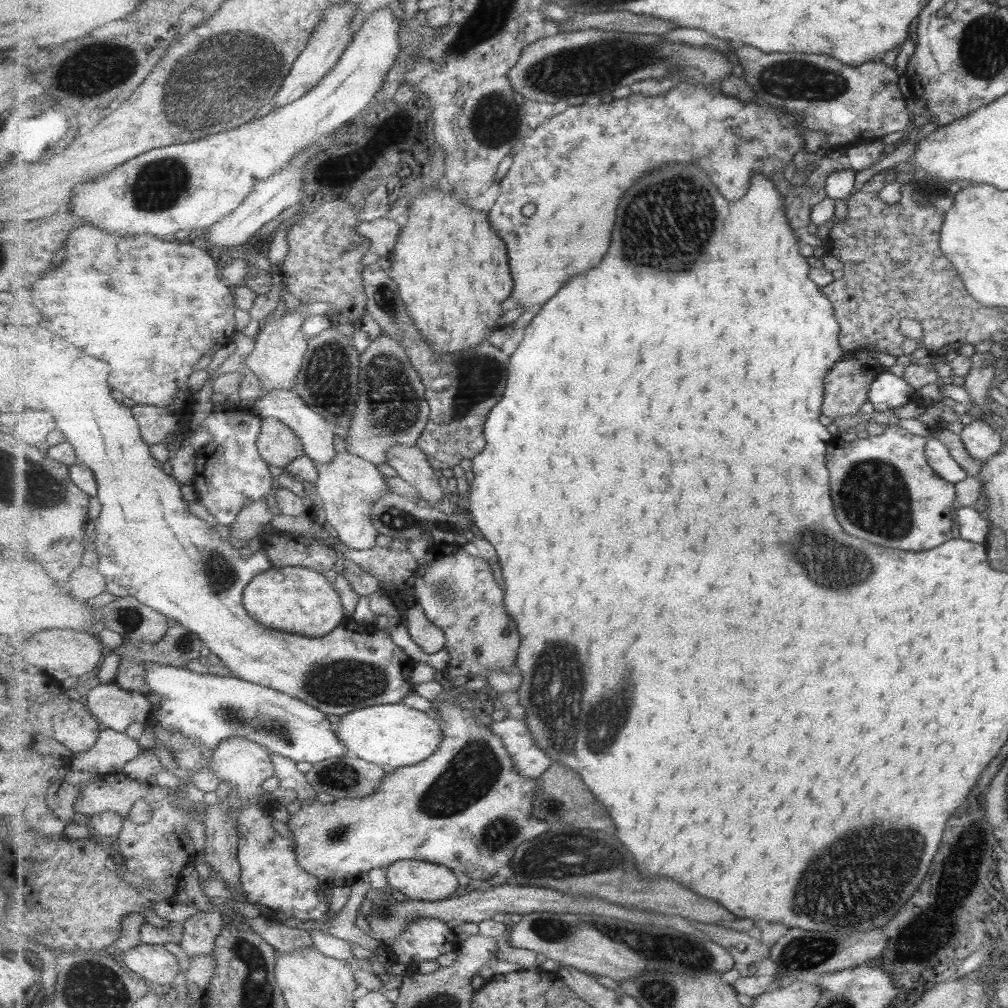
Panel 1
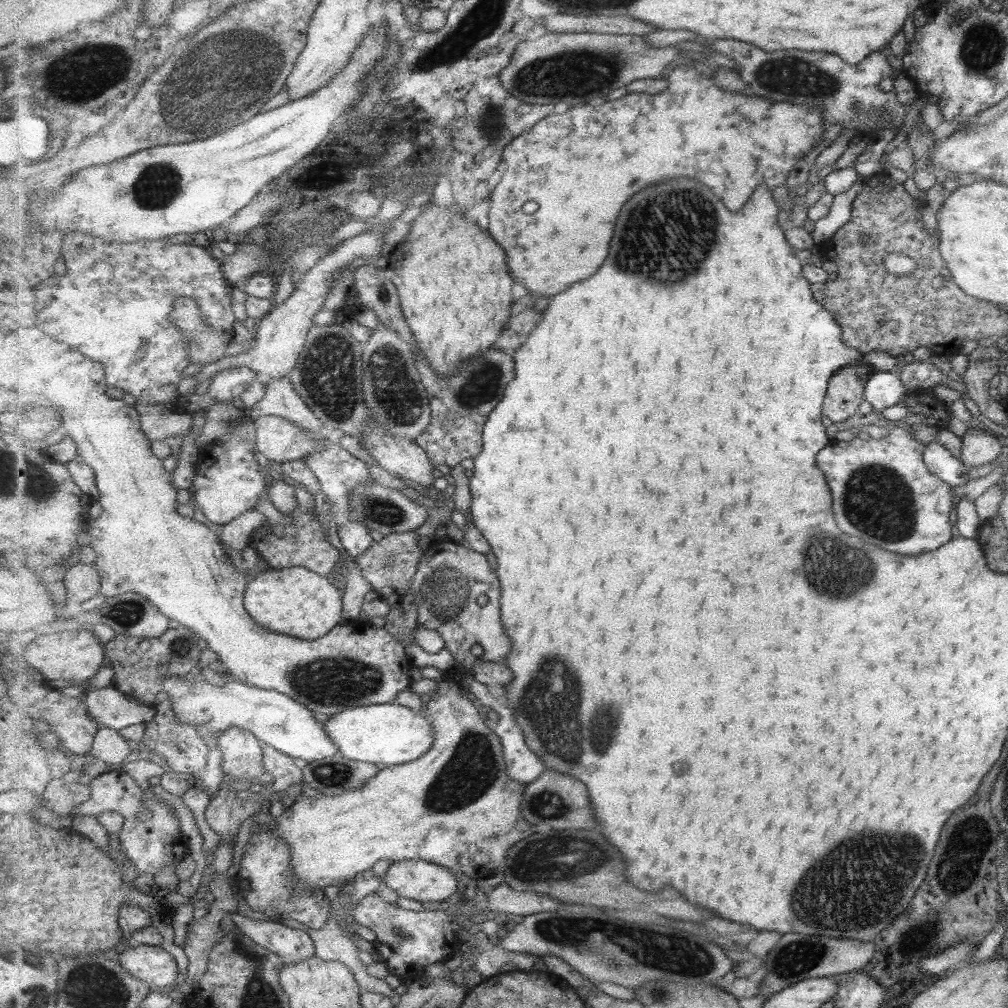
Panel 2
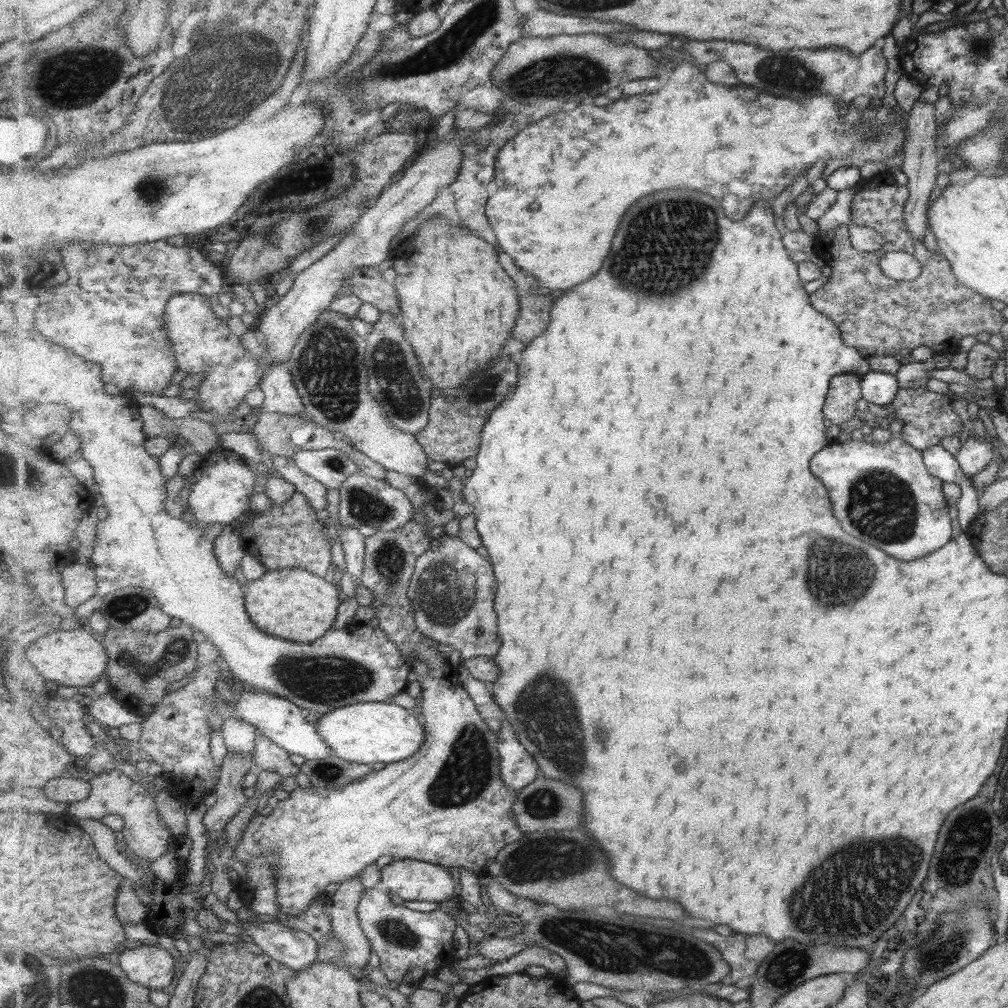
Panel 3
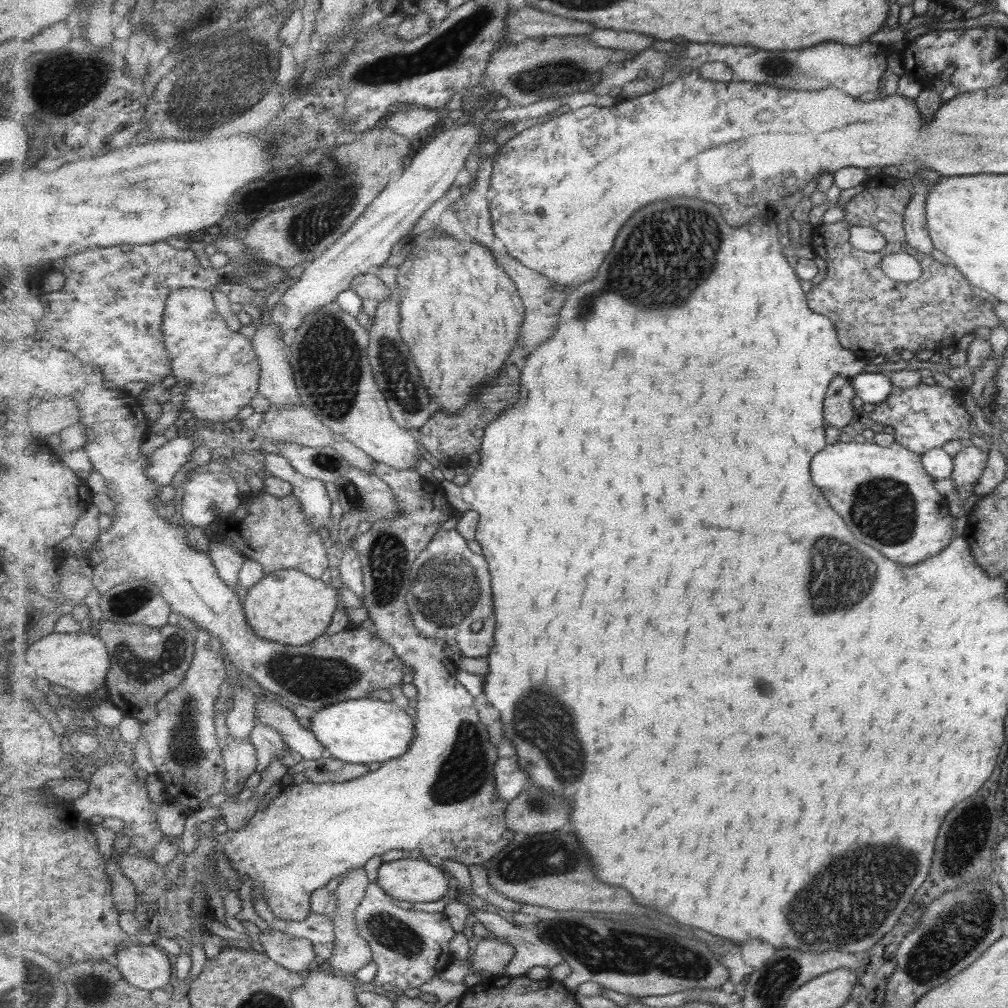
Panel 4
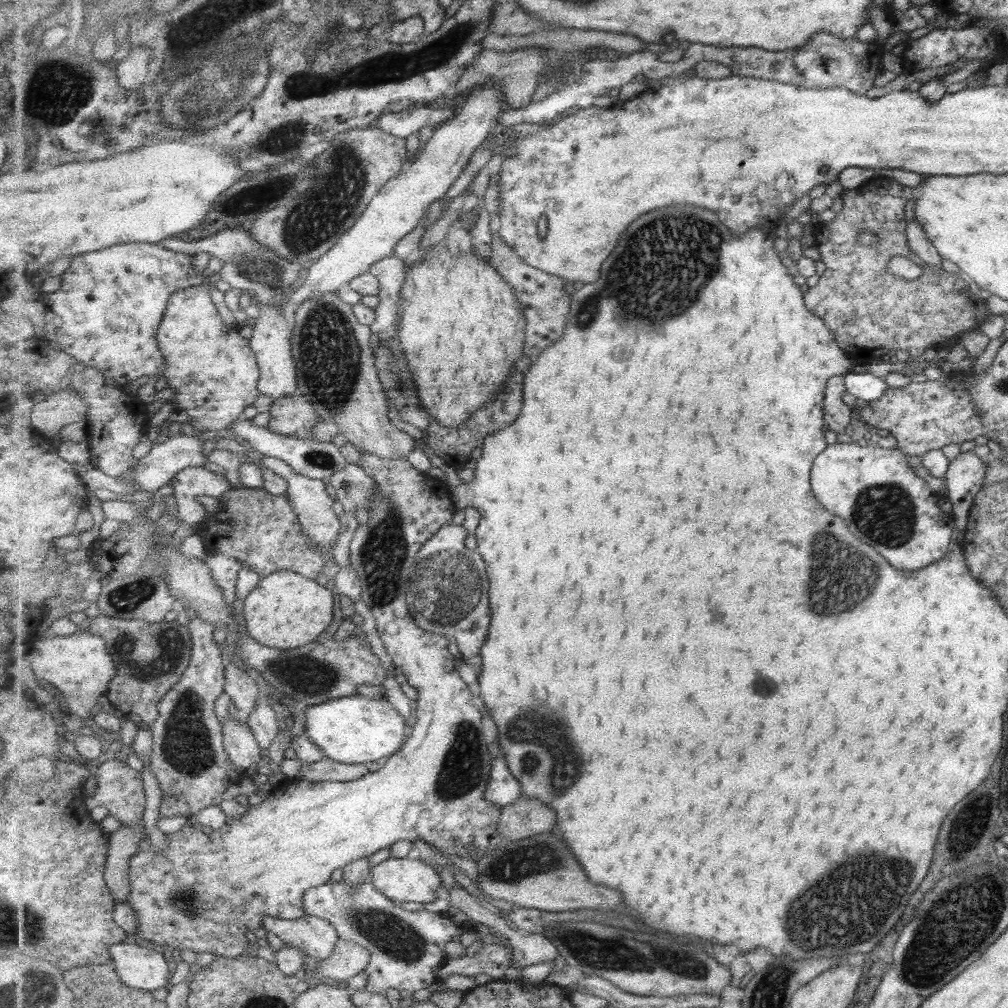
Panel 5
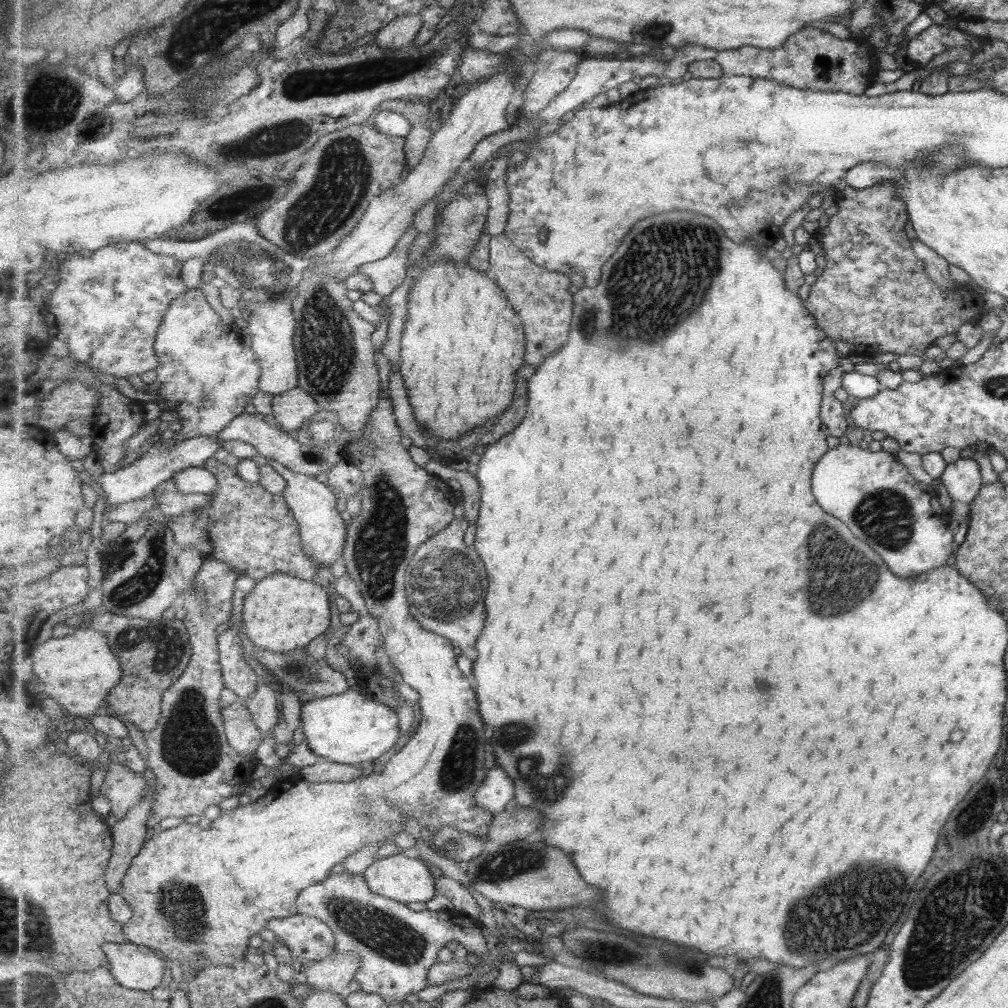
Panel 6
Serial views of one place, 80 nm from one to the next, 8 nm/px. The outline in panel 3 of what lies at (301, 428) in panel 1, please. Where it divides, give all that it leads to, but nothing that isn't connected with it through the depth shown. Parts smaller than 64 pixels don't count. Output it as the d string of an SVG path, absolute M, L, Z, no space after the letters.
M277 364L277 366L269 366L268 369L265 369L265 376L260 382L259 388L264 390L266 399L263 406L259 409L252 409L251 414L261 416L264 412L278 412L290 415L307 415L308 417L311 417L310 414L306 412L306 406L304 405L300 392L294 383L292 373L287 370L286 366L286 364Z

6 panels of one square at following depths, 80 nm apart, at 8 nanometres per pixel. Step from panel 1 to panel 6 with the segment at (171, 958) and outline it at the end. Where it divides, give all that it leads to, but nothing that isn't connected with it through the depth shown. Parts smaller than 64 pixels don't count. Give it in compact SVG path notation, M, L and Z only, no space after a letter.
M128 940L105 943L103 949L110 962L110 971L125 988L150 991L161 986L168 961L153 949Z

